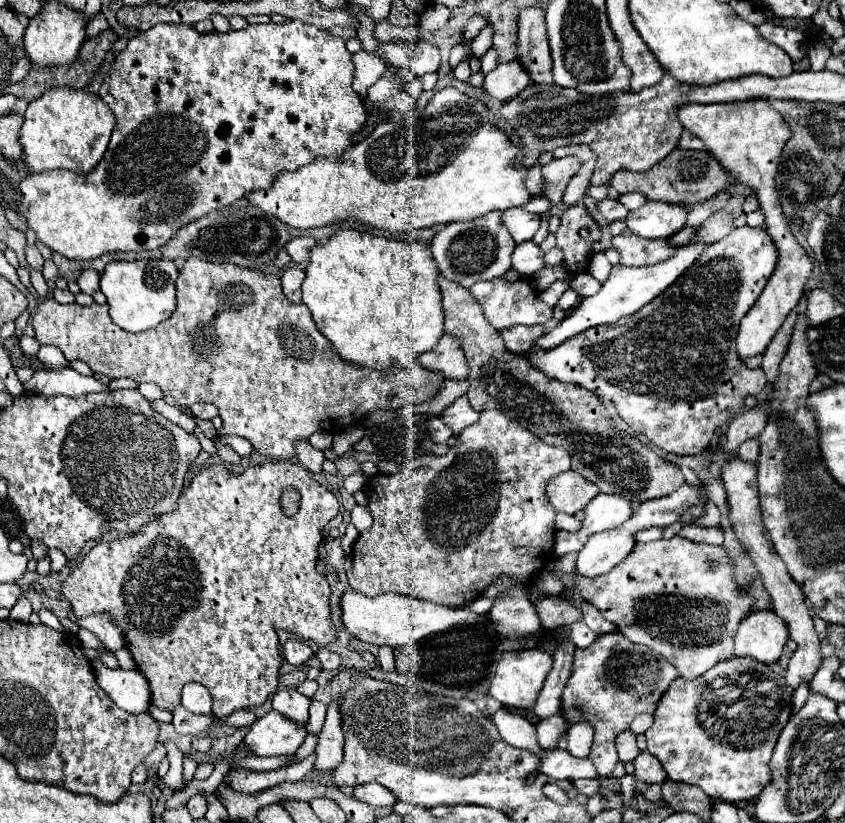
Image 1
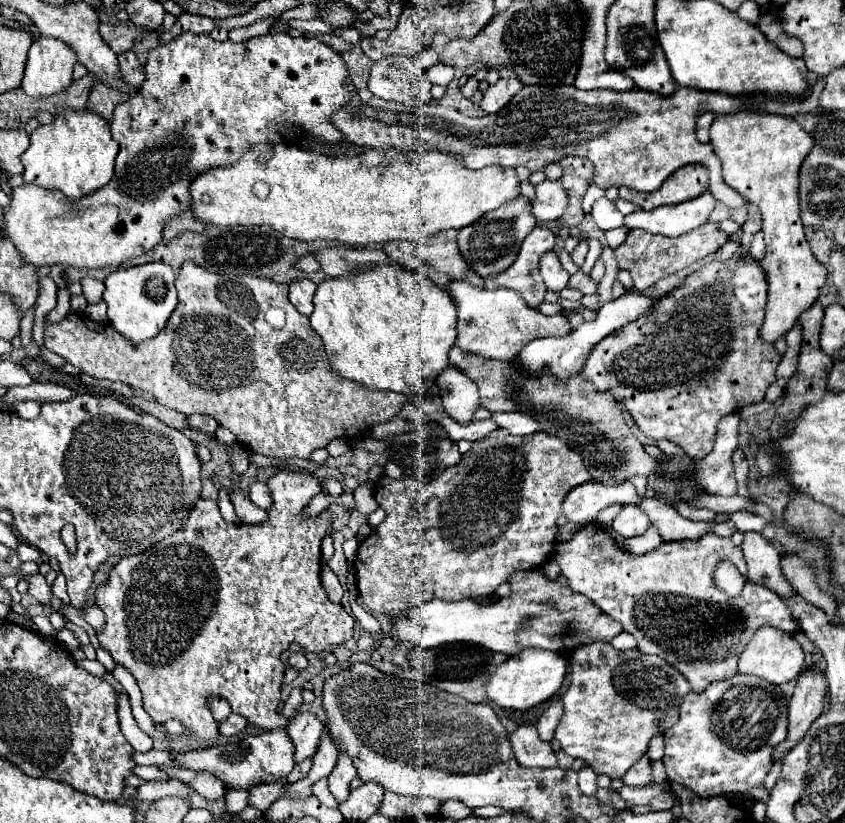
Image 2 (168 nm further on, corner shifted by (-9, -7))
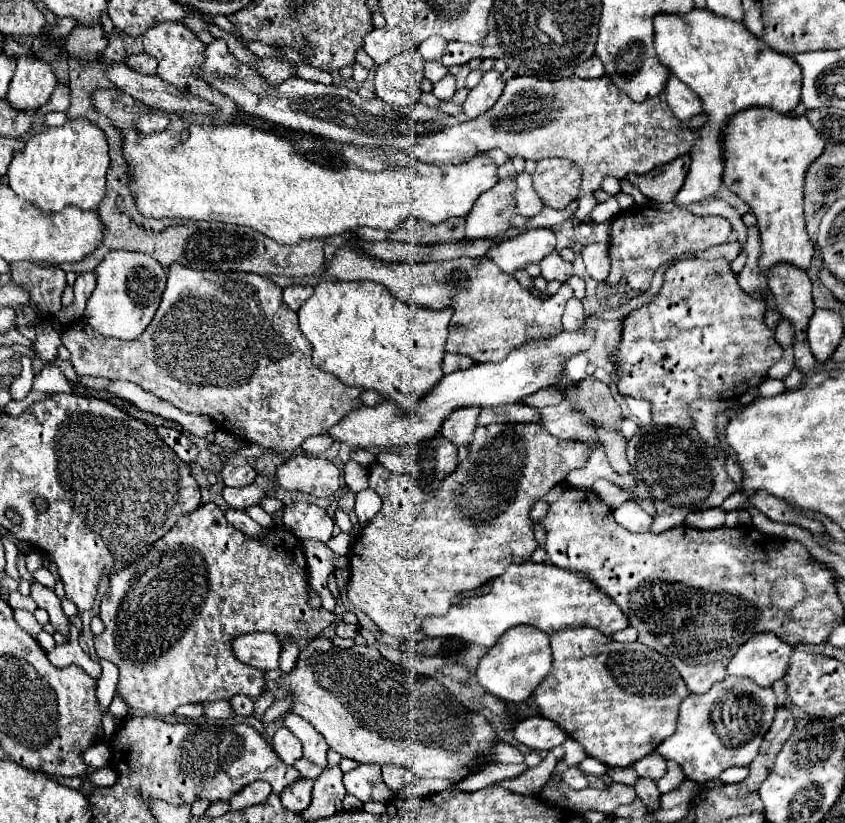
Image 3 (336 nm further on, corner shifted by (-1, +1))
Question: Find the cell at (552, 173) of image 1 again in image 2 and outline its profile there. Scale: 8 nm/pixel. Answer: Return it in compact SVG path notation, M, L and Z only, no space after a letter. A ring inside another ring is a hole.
M544 181L536 185L536 195L530 201L532 213L538 221L548 223L556 221L562 217L566 205L568 205L568 195L562 189L560 181Z

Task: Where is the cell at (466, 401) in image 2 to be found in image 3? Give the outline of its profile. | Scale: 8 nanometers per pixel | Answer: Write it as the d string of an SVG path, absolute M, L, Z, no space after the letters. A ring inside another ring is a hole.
M460 407L452 411L442 423L442 435L454 445L468 445L472 441L472 431L476 429L480 407Z

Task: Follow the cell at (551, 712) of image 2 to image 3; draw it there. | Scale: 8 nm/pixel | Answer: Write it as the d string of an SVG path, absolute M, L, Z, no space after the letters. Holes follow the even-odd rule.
M528 717L528 719L520 721L514 729L514 735L516 735L518 743L522 743L530 749L538 749L538 751L548 751L566 741L564 731L560 727L556 727L556 723L552 723L544 717Z

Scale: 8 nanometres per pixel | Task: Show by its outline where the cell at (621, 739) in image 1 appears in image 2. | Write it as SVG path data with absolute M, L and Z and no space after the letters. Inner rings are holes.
M642 757L622 779L626 785L634 785L634 787L642 787L642 785L650 785L652 779L652 769L650 769L650 759Z

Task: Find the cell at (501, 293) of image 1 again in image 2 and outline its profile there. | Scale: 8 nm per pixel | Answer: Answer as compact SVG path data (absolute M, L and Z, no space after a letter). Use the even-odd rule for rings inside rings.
M536 225L524 239L512 267L508 267L502 275L490 275L484 281L484 287L486 289L494 289L494 287L514 289L526 299L530 307L538 309L546 293L544 281L540 279L540 271L538 271L540 255L544 255L546 251L552 251L554 243L556 243L556 235L550 229Z

